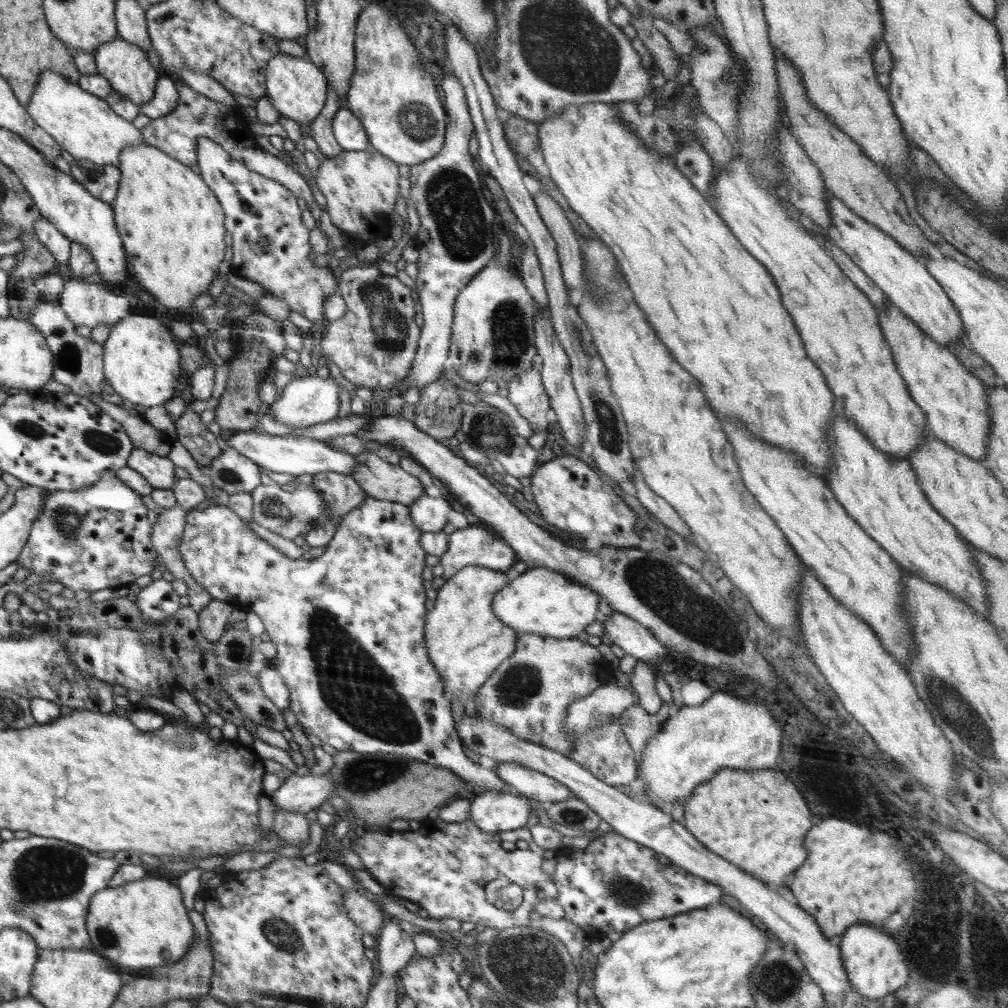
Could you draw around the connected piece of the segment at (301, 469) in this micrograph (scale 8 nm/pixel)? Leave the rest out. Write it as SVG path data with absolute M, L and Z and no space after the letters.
M240 430L234 433L228 440L219 440L221 449L230 447L238 451L242 456L255 462L258 466L273 472L281 472L299 476L301 474L318 474L319 472L339 472L350 475L357 465L356 454L350 454L343 450L338 450L333 446L328 446L324 441L314 440L297 436L272 436L270 434L258 433L255 430Z

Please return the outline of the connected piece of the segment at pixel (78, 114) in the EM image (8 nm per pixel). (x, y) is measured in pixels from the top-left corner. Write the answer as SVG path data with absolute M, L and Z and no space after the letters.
M51 70L41 73L26 110L75 161L90 160L94 164L118 167L122 152L126 148L142 144L144 140L141 130L132 121L118 116L105 99Z

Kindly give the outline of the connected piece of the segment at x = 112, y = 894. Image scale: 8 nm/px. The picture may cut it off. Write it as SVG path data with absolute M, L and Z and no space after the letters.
M145 878L122 888L105 888L93 896L89 907L91 949L114 960L130 982L141 978L137 976L140 969L162 968L180 960L196 938L174 878Z

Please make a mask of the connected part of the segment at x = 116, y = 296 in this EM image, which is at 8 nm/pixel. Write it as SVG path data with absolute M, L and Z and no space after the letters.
M79 278L65 282L58 304L77 326L113 325L130 313L130 295L115 292L102 284L86 284Z

